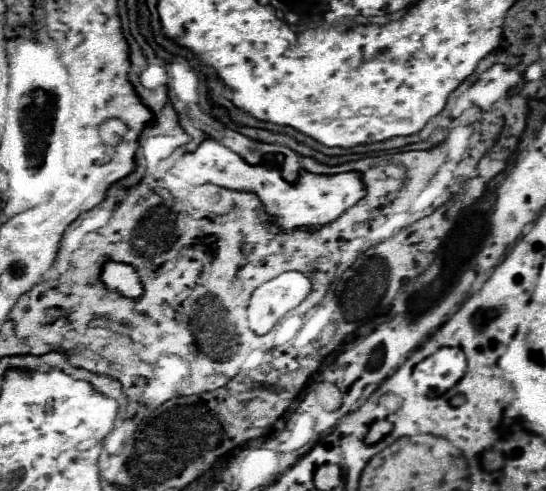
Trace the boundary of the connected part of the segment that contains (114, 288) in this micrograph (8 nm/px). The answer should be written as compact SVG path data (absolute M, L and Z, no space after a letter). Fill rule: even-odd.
M106 262L102 270L102 282L108 286L110 292L116 292L120 296L138 298L142 294L142 284L138 280L138 274L132 266L120 264L120 262Z

